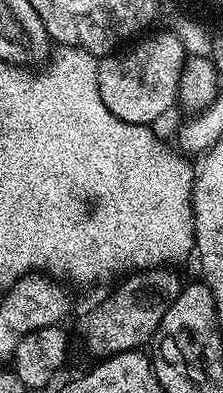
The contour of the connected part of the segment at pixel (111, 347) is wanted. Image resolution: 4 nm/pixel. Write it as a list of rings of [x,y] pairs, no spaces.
[[[172,266],[163,268],[146,268],[136,270],[131,273],[132,277],[117,290],[113,296],[108,296],[84,321],[80,324],[80,336],[84,339],[84,344],[88,347],[88,352],[95,358],[107,358],[116,356],[119,352],[135,352],[143,349],[155,337],[158,326],[162,322],[162,314],[178,298],[182,287],[182,279],[176,273],[177,269]]]

